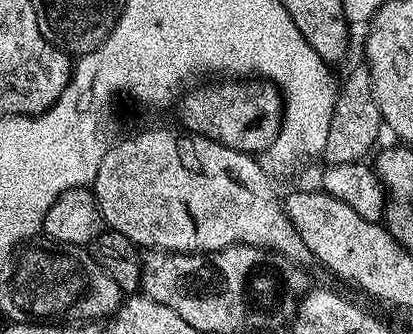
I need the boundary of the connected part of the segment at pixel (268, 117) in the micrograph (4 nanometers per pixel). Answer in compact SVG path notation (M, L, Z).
M220 80L217 86L200 84L189 89L179 99L180 122L185 131L201 134L215 142L226 144L230 148L240 150L244 154L260 156L263 150L271 151L280 134L280 119L282 117L282 95L272 83L263 80Z

